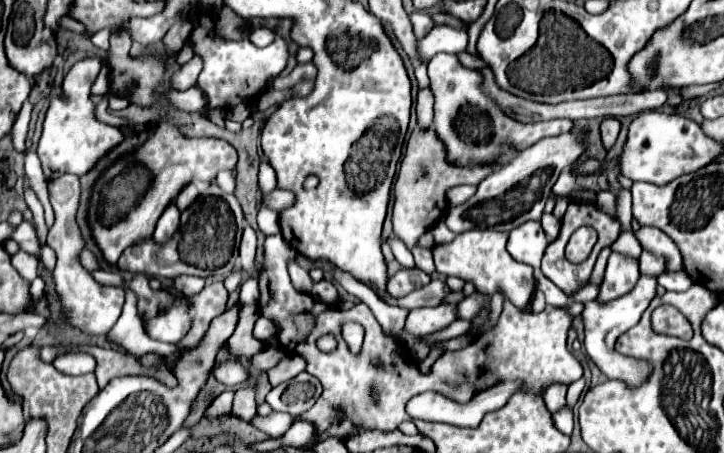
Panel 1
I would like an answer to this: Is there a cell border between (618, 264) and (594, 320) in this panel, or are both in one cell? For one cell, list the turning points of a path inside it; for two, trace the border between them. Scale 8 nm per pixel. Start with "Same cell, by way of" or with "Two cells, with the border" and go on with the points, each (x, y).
Two cells, with the border (598, 300), (606, 303), (607, 301), (615, 300), (617, 297), (625, 296), (635, 288), (637, 281), (642, 275)

